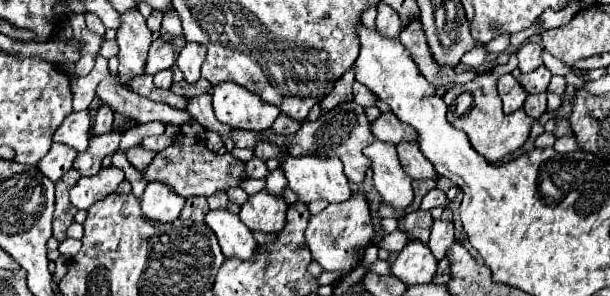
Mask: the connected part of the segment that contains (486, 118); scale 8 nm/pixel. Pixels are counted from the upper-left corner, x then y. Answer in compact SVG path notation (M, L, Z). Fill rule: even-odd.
M512 54L512 56L510 56L510 62L504 64L504 66L494 66L494 70L492 70L490 76L478 76L478 78L474 78L474 80L468 82L468 84L452 86L452 88L446 92L446 96L444 96L444 102L446 102L448 106L454 106L456 98L458 98L462 92L470 92L470 94L472 94L472 108L470 108L472 112L468 112L468 114L464 114L464 116L452 116L450 124L452 124L454 128L466 132L466 136L470 138L472 148L474 148L478 154L482 154L482 156L484 156L488 162L492 162L492 164L498 162L498 160L502 160L502 158L506 158L506 156L510 156L510 154L514 154L514 152L528 140L530 126L532 126L532 122L534 122L522 108L516 110L516 112L510 114L510 116L504 114L502 102L500 102L500 98L498 98L498 94L496 94L496 80L498 80L498 76L502 76L502 74L506 74L506 72L512 72L514 68L516 68L516 56Z

